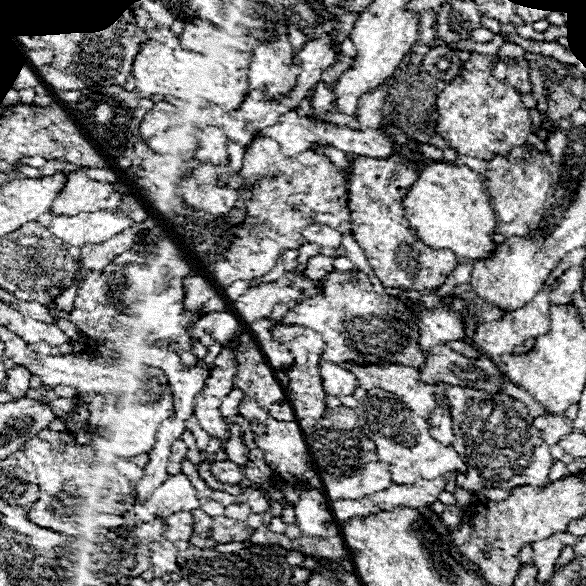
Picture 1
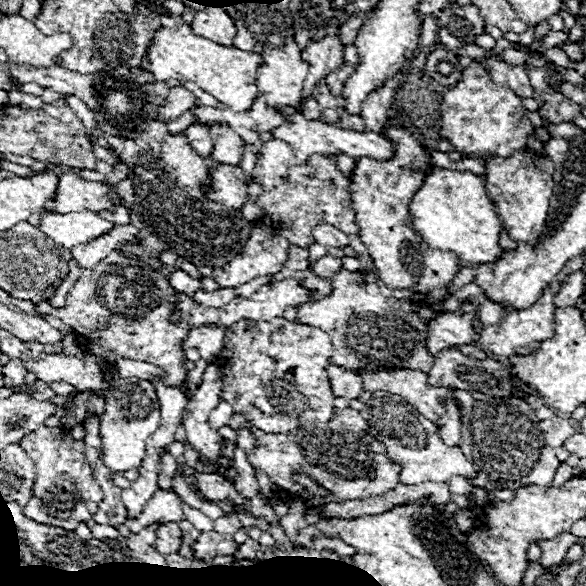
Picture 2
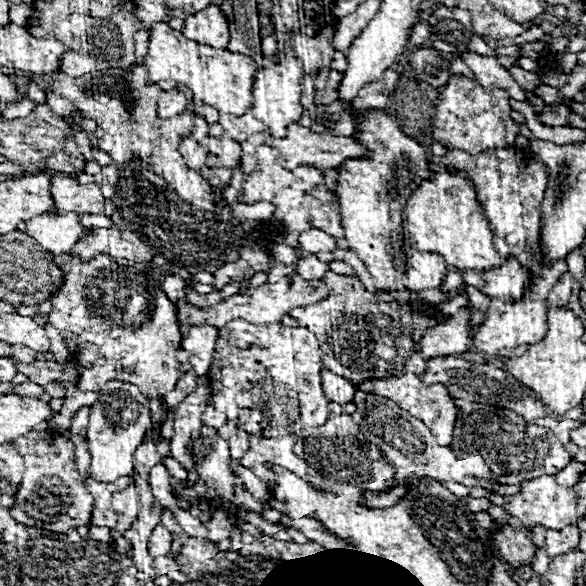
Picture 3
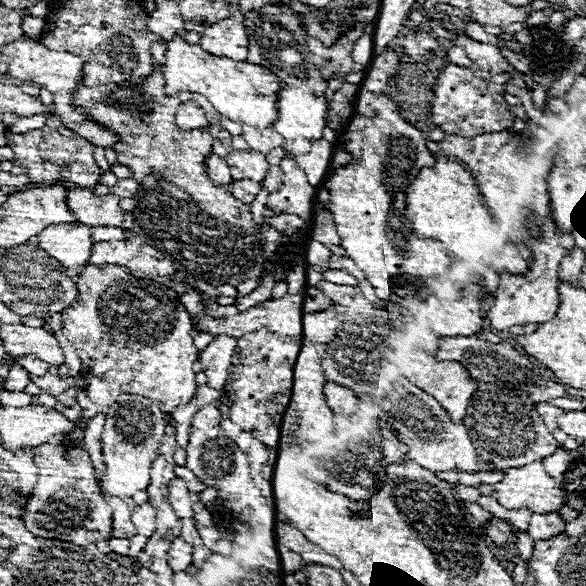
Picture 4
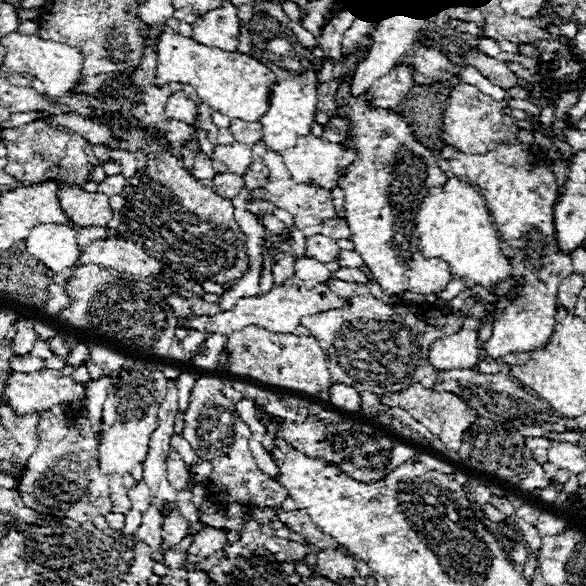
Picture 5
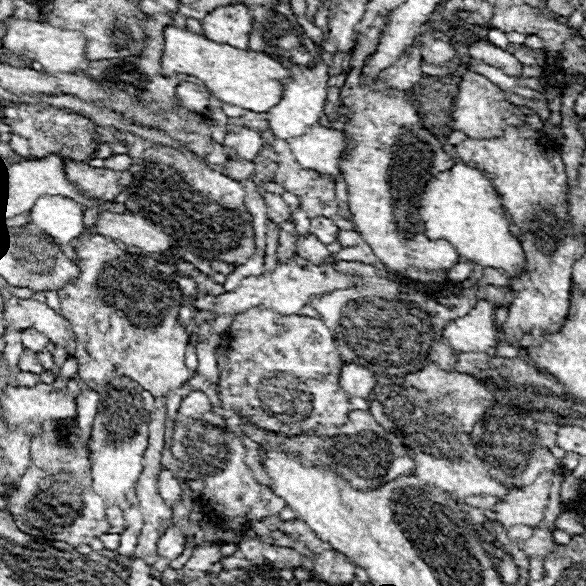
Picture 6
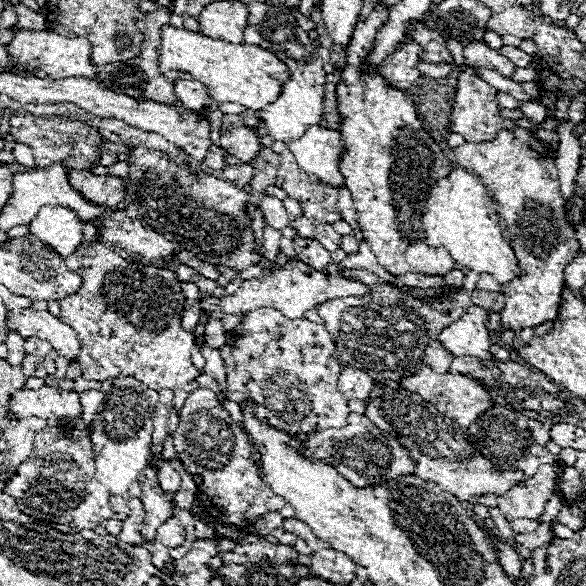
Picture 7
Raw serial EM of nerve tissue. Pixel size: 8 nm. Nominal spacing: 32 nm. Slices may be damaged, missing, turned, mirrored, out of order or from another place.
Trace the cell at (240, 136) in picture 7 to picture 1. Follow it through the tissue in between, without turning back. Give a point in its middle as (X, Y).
(212, 144)

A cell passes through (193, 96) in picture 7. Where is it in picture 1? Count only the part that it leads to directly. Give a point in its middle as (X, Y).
(163, 115)

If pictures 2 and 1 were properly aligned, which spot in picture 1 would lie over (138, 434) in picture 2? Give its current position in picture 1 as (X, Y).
(148, 421)

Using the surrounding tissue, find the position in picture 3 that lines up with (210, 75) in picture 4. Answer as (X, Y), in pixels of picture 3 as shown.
(192, 63)

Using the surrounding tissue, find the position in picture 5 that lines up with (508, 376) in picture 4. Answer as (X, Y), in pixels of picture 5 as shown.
(500, 408)

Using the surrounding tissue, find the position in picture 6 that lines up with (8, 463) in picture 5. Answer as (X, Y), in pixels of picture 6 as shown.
(1, 484)

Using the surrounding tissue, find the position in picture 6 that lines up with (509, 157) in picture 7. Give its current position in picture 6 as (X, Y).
(514, 151)

